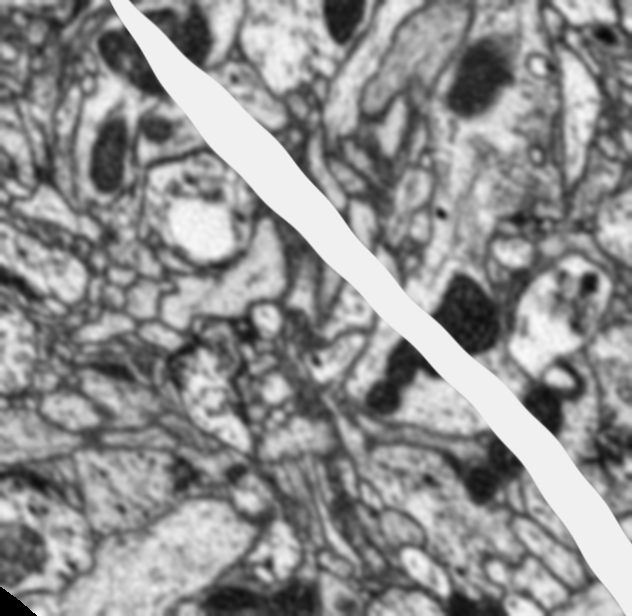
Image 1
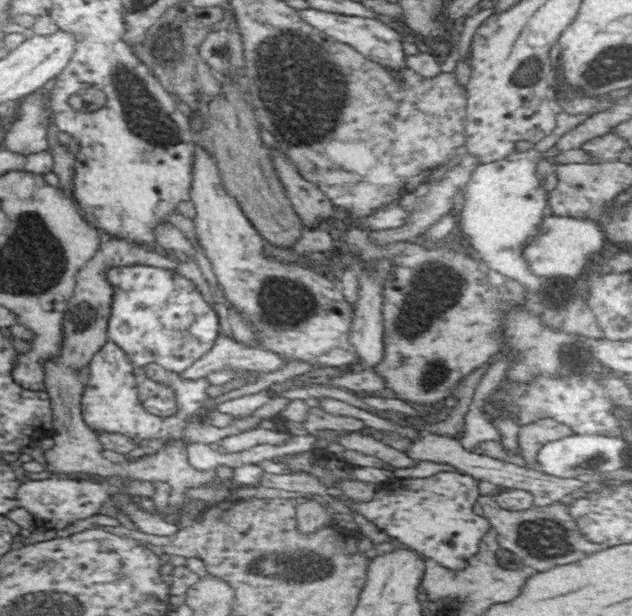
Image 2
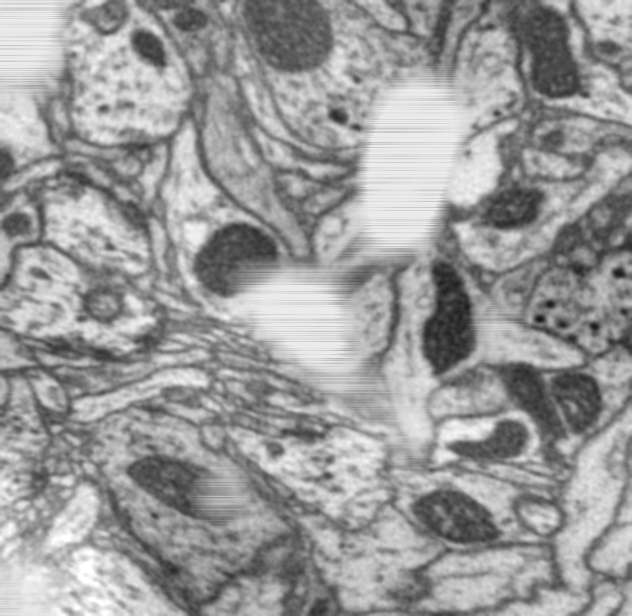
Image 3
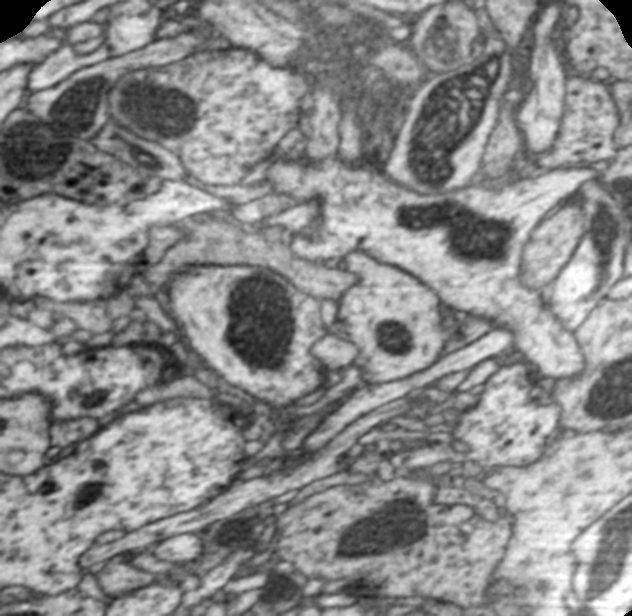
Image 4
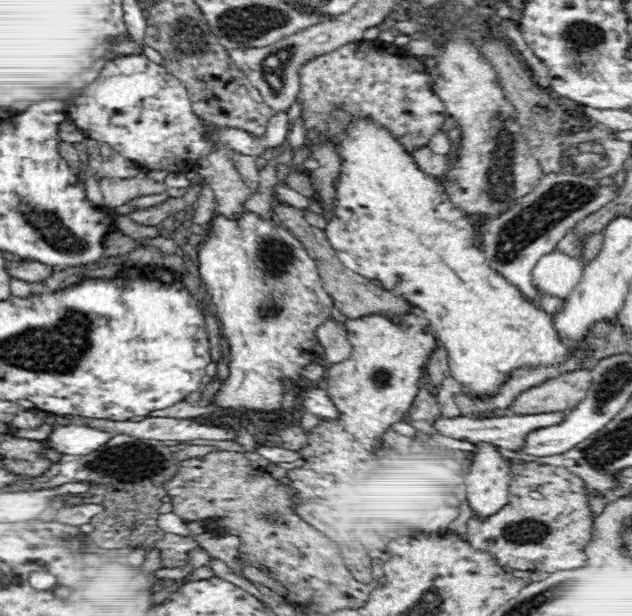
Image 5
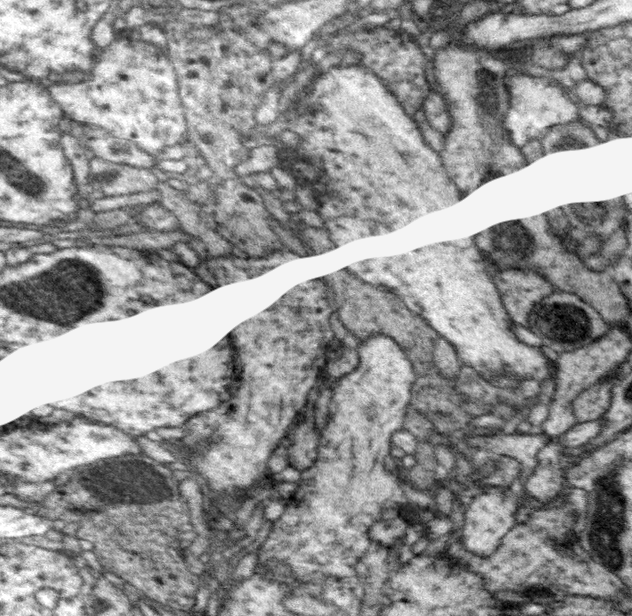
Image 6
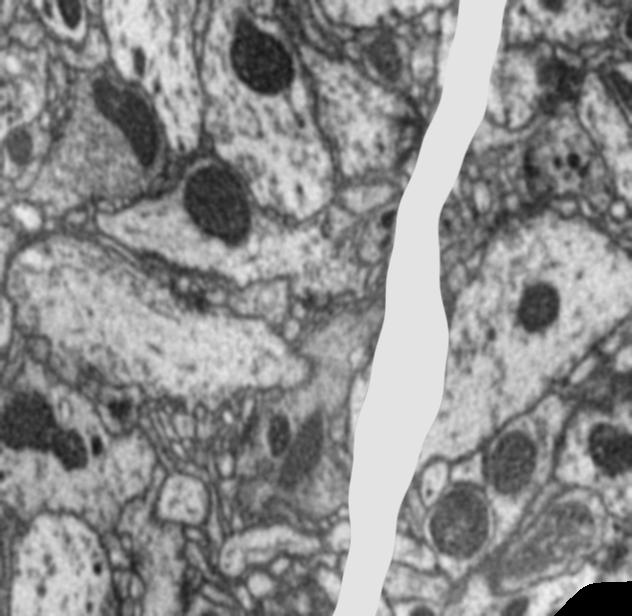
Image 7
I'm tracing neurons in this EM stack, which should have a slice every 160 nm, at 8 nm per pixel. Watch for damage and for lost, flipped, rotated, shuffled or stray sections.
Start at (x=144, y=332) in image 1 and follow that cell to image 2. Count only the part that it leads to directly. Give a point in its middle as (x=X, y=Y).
(x=244, y=441)

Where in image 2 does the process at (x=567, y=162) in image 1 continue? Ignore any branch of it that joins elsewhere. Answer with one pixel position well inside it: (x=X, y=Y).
(x=377, y=40)

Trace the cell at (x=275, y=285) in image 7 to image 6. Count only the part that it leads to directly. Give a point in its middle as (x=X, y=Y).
(x=304, y=451)

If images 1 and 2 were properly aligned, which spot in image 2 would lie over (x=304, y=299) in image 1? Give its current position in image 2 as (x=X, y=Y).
(x=303, y=326)

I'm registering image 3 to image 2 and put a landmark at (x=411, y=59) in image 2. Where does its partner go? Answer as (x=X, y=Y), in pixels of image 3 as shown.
(x=392, y=12)

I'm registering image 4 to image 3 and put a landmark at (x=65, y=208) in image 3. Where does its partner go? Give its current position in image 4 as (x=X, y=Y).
(x=105, y=381)

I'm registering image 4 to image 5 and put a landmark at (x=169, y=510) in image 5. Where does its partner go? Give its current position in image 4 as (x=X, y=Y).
(x=305, y=574)

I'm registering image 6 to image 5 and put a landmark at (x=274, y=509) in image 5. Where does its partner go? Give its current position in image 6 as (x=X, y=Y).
(x=278, y=552)

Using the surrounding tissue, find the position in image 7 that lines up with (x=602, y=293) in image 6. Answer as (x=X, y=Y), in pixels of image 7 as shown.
(x=502, y=557)

